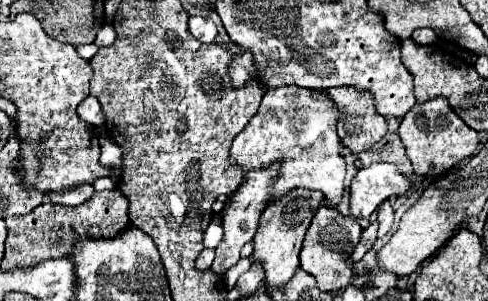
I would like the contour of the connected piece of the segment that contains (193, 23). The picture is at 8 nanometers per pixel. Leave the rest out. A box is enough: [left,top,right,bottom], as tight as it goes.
[189,16,217,44]

